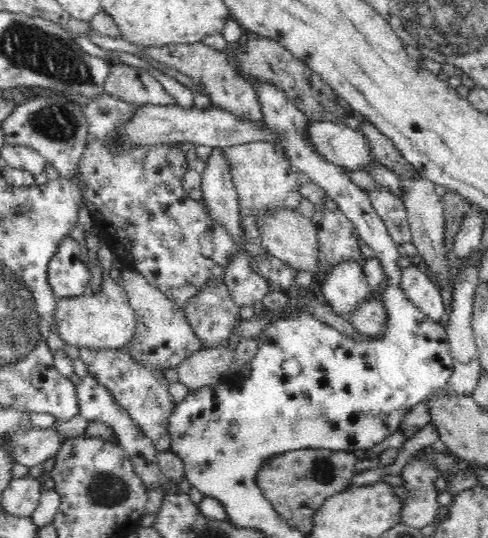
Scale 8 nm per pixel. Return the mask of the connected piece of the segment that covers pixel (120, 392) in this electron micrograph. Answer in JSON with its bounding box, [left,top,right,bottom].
[80,348,174,451]

